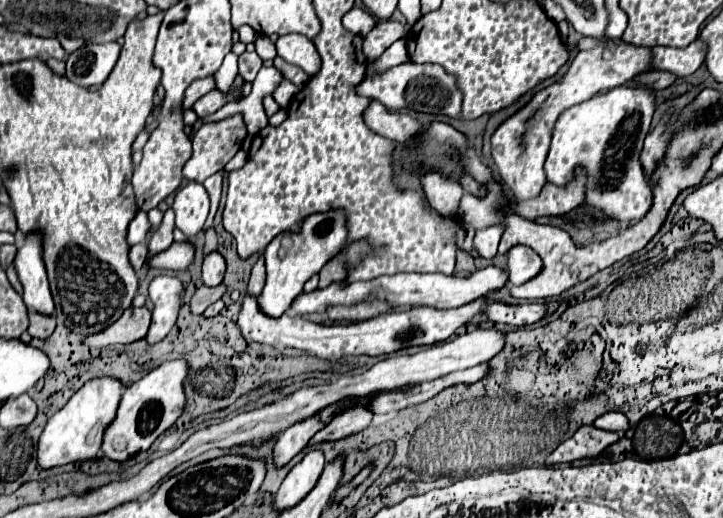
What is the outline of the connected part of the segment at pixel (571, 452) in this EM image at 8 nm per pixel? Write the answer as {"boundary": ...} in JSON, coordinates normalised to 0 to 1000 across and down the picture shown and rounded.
{"boundary":[[[805,820],[788,847],[775,855],[761,875],[755,898],[780,898],[805,882],[824,882],[841,859],[855,851],[855,844],[858,836],[852,832],[835,832],[835,828],[822,828],[822,820]]]}

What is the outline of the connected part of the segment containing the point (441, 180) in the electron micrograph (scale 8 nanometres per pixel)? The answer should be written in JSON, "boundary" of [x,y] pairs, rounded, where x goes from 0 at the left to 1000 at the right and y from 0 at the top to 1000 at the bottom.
{"boundary":[[[589,334],[584,346],[586,369],[595,384],[595,396],[614,419],[631,415],[633,407],[633,380],[639,376],[639,361],[633,353],[617,349],[617,342],[609,342],[609,334]]]}

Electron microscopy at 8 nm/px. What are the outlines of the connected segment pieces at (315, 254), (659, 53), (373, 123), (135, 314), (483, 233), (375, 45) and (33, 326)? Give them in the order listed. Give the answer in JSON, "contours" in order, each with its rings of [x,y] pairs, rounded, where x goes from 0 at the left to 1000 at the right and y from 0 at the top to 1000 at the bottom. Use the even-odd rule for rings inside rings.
{"contours":[[[[456,403],[454,411],[434,411],[418,423],[412,446],[393,446],[373,465],[368,477],[368,554],[360,566],[357,581],[362,585],[362,600],[373,604],[373,612],[387,612],[401,597],[407,573],[418,562],[420,546],[445,519],[456,496],[462,496],[476,465],[479,465],[479,407],[476,403]]],[[[968,75],[946,95],[935,91],[902,91],[902,129],[910,137],[927,137],[935,149],[957,145],[974,118],[976,87]]],[[[512,191],[512,203],[506,207],[501,226],[517,257],[545,268],[557,282],[564,280],[567,264],[573,264],[573,257],[578,257],[578,249],[584,249],[584,241],[575,230],[542,226],[542,218],[534,214],[534,207],[523,191]]],[[[202,593],[194,597],[174,597],[169,612],[141,635],[138,643],[122,647],[113,666],[116,670],[149,670],[155,662],[185,662],[196,651],[202,651],[207,631],[207,600]]],[[[678,438],[678,442],[664,442],[658,446],[656,458],[656,477],[661,481],[661,488],[669,500],[680,500],[689,488],[692,469],[692,454],[694,454],[694,438]]],[[[526,44],[520,48],[506,71],[503,71],[503,102],[509,110],[509,118],[517,118],[520,110],[526,110],[548,75],[559,71],[564,60],[564,48],[553,48],[553,44]]],[[[44,600],[41,604],[41,631],[39,643],[44,651],[55,651],[55,654],[66,654],[77,635],[77,612],[75,608],[58,608]]]]}

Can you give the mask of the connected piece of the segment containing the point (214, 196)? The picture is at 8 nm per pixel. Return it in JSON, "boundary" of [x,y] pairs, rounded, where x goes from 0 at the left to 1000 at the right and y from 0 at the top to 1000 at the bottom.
{"boundary":[[[307,326],[297,334],[296,338],[288,342],[282,349],[282,361],[289,376],[290,384],[290,407],[286,419],[285,431],[281,444],[286,446],[290,438],[295,436],[295,423],[297,419],[299,407],[303,400],[303,390],[307,376],[307,346],[311,336],[311,328]]]}

